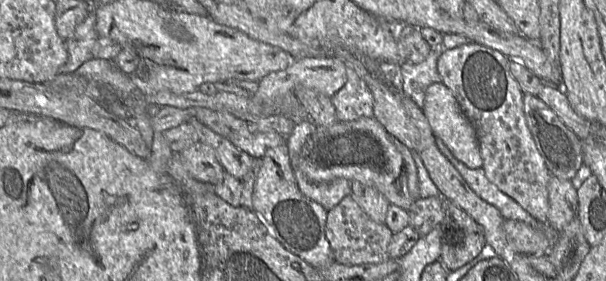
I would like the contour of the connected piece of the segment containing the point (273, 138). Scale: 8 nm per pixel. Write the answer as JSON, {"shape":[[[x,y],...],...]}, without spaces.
{"shape":[[[230,131],[228,138],[252,158],[262,158],[268,149],[286,142],[286,137],[275,132]]]}

